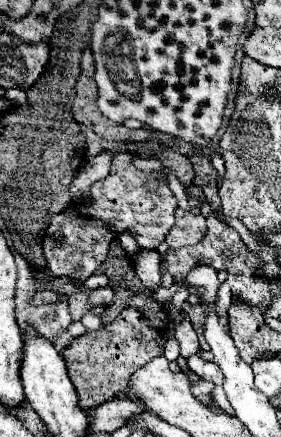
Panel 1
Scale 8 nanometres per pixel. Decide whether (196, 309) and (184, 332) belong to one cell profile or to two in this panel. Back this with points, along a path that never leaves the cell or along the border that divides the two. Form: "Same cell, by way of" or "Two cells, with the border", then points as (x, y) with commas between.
Two cells, with the border (183, 314), (189, 315), (189, 317), (191, 318), (192, 326), (194, 327), (194, 330), (196, 331), (196, 334), (198, 335), (200, 342)

